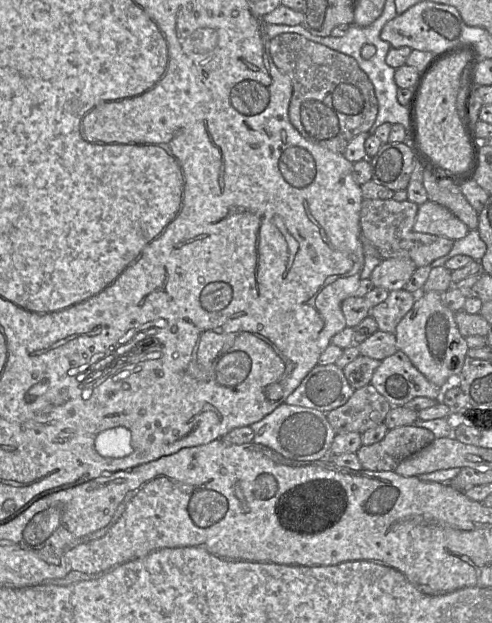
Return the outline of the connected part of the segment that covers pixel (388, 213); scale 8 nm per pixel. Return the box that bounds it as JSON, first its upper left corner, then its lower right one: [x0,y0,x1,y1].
[360,199,454,267]

